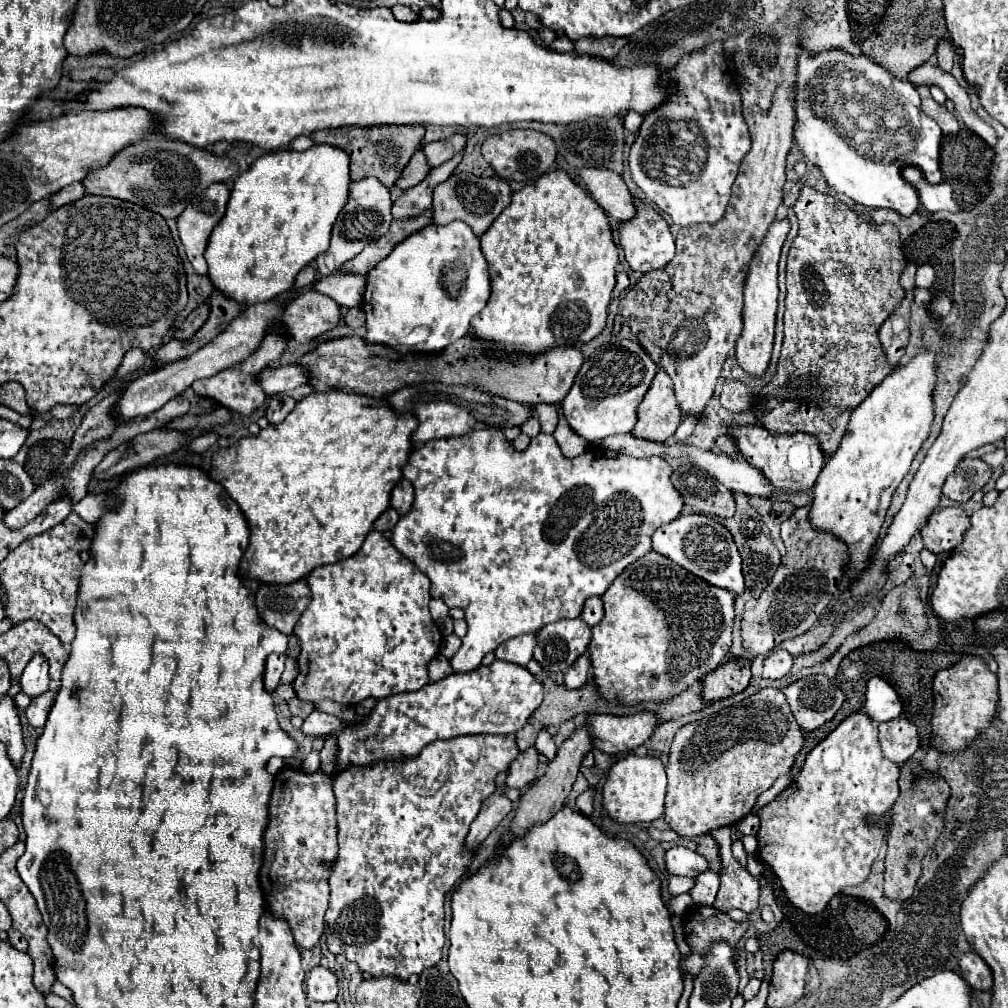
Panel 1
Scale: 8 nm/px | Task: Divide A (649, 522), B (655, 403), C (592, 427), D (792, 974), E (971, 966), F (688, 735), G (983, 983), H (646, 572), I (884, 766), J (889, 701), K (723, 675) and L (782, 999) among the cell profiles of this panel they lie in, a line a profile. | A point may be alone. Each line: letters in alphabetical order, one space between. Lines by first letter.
A
B
C
D L
E G
F
H
I
J
K

